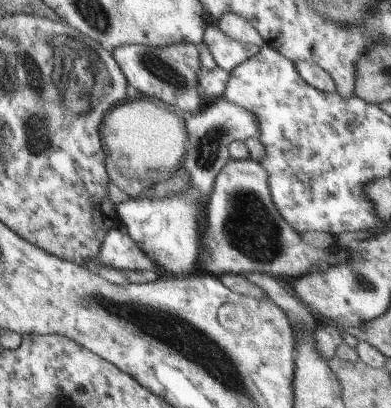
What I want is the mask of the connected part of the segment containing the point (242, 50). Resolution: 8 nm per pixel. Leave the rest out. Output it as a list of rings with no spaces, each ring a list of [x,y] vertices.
[[[213,17],[210,26],[206,27],[203,40],[213,55],[216,65],[229,73],[260,50],[259,46],[237,41],[223,33]]]

